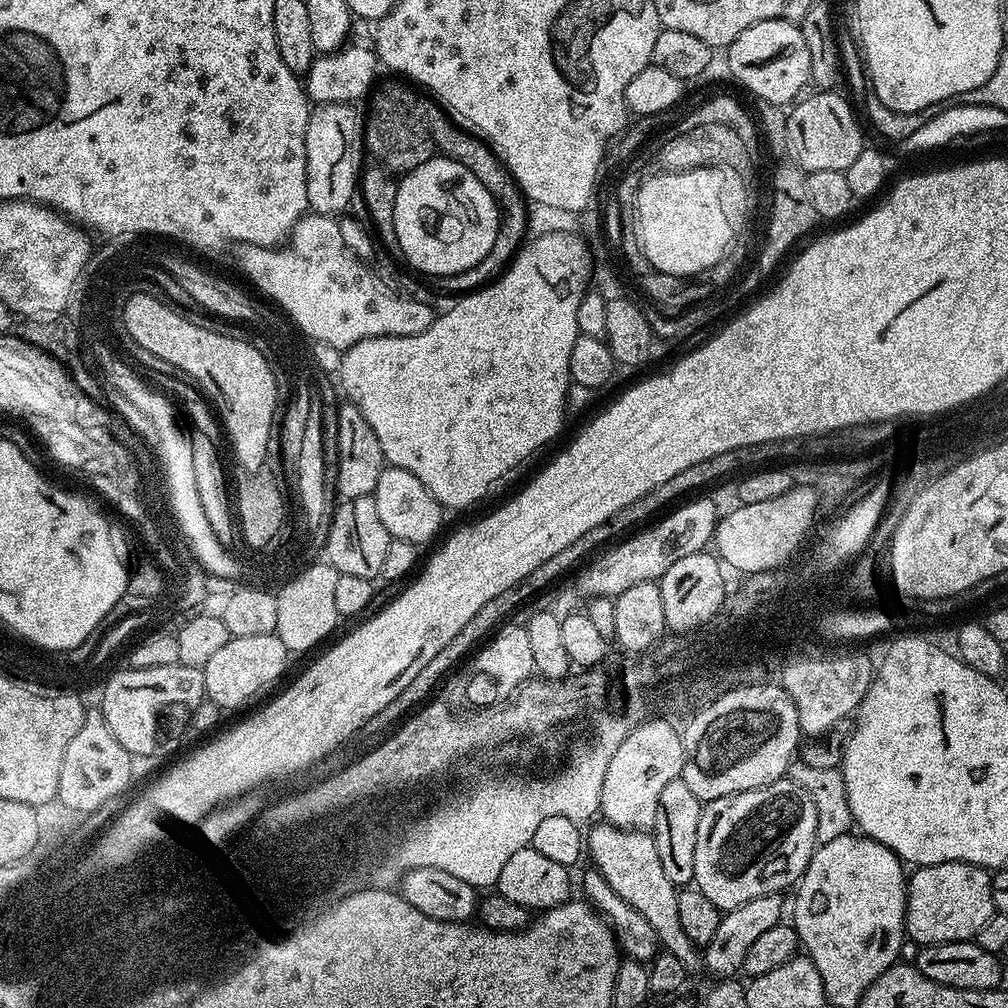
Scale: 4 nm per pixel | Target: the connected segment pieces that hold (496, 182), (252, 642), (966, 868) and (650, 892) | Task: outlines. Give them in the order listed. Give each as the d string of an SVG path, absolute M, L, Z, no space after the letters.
M407 83L382 84L371 93L367 101L368 116L366 112L364 124L364 144L372 144L380 160L392 160L399 165L408 158L412 159L412 162L419 162L429 160L432 156L445 156L450 159L460 156L460 162L472 160L472 168L476 168L474 178L478 178L478 182L486 186L486 190L492 195L501 212L508 208L520 208L526 203L524 193L508 169L500 163L499 156L488 144L480 148L483 140L476 144L479 135L457 126L435 99L421 94L415 87Z
M250 634L228 639L222 650L217 650L203 668L204 694L221 710L240 708L252 700L263 688L268 688L284 672L290 653L288 647L274 634Z
M942 862L926 864L907 877L908 897L904 911L904 931L916 946L972 940L982 930L986 918L996 911L989 869L976 864Z
M607 822L599 823L593 823L593 828L586 832L586 856L592 859L591 867L606 878L618 898L624 898L634 910L638 910L638 914L642 914L642 918L646 918L646 922L650 922L663 951L674 954L684 968L699 969L702 952L697 944L686 938L686 930L682 930L682 921L678 919L678 888L666 878L666 870L662 870L655 835L615 828Z

